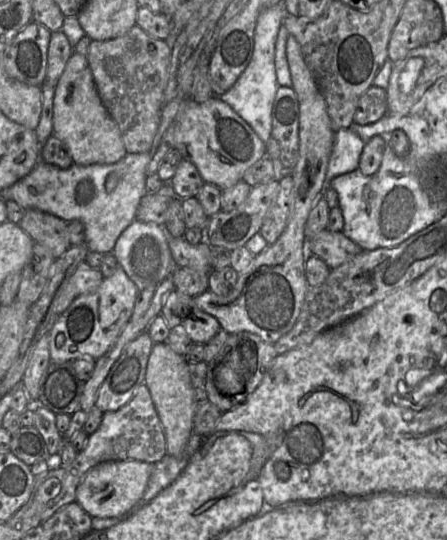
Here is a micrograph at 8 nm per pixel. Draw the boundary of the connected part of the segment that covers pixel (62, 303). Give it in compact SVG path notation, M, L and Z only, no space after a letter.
M85 261L81 262L66 286L57 290L53 302L53 310L56 315L63 313L78 296L95 291L104 279L99 268L93 268Z

